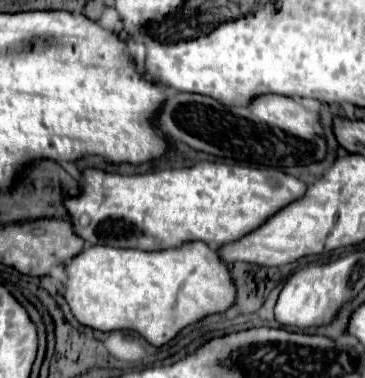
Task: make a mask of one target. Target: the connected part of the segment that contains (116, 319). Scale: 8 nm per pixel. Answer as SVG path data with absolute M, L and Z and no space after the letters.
M198 240L184 242L178 248L142 252L142 250L124 250L112 246L88 246L78 256L70 258L62 266L66 274L64 282L64 298L70 306L74 318L94 330L112 332L112 330L136 330L142 338L146 338L154 346L166 344L176 336L186 324L192 324L208 314L224 312L234 302L234 284L230 280L226 264L218 258L218 252Z

